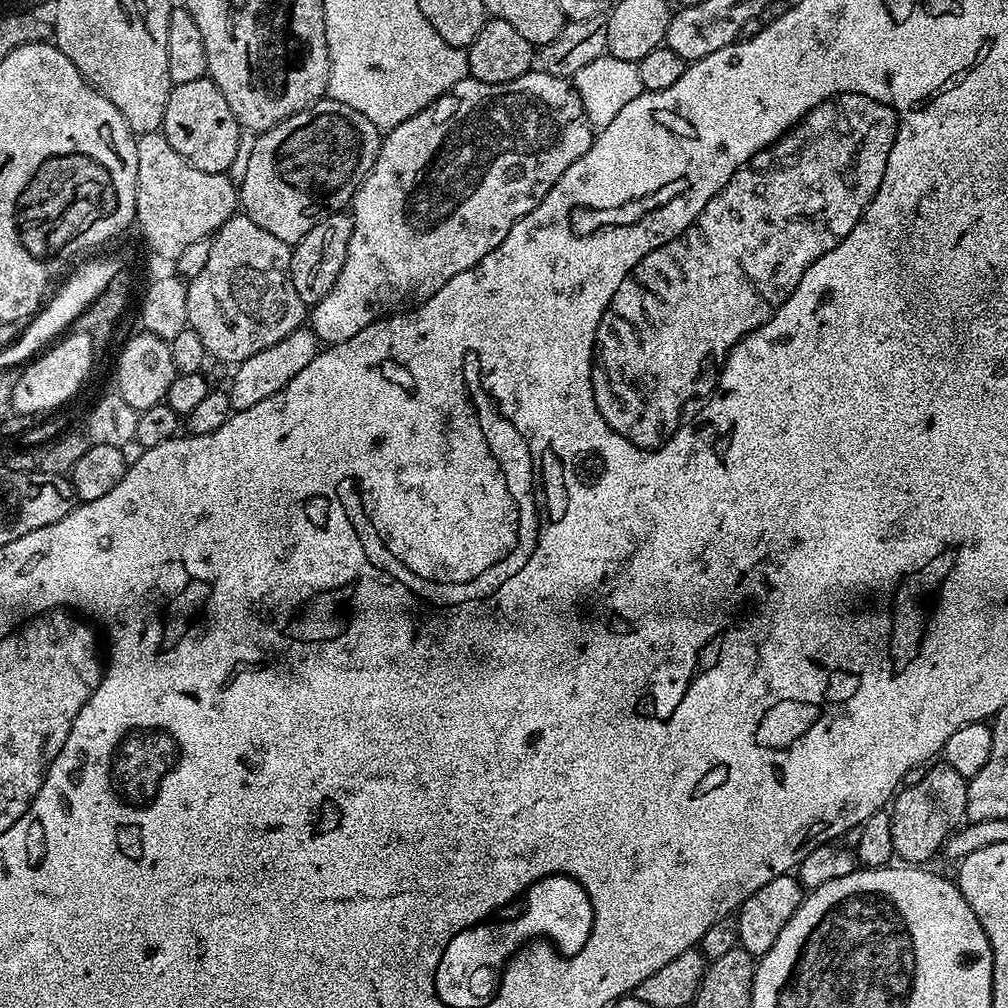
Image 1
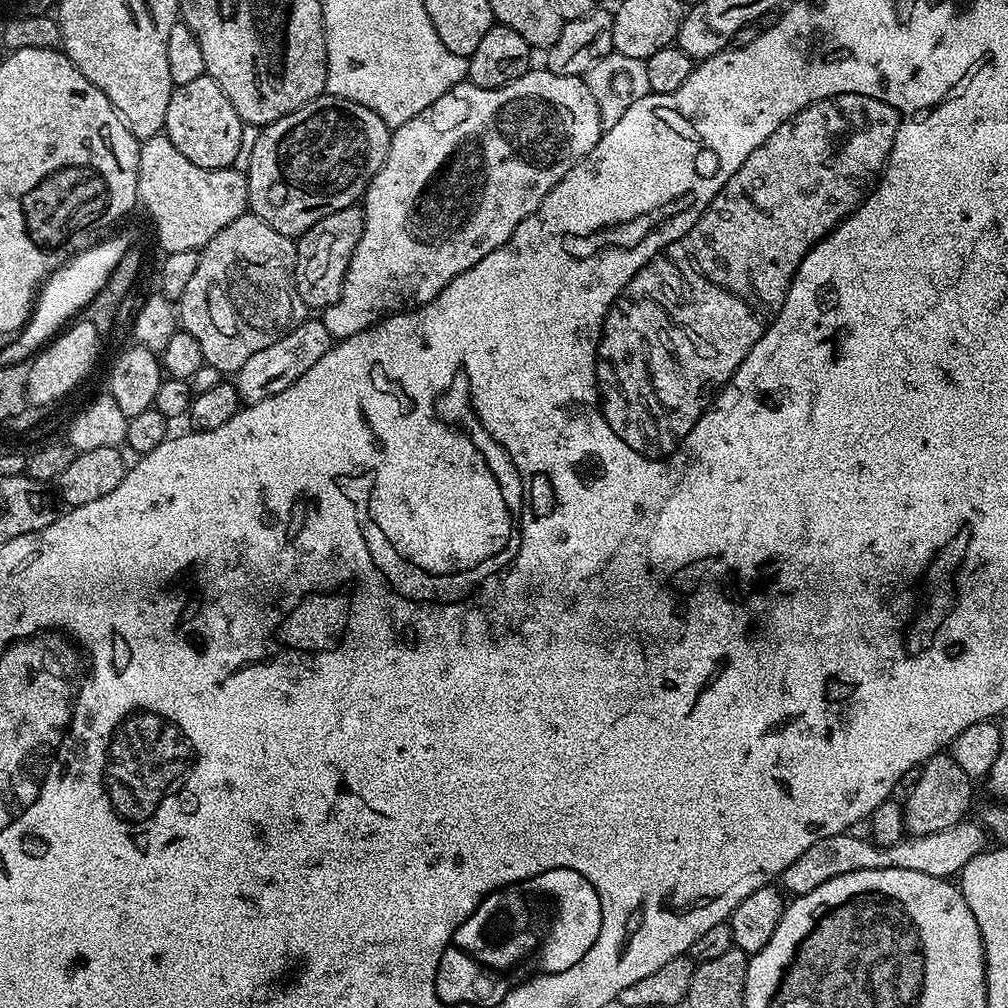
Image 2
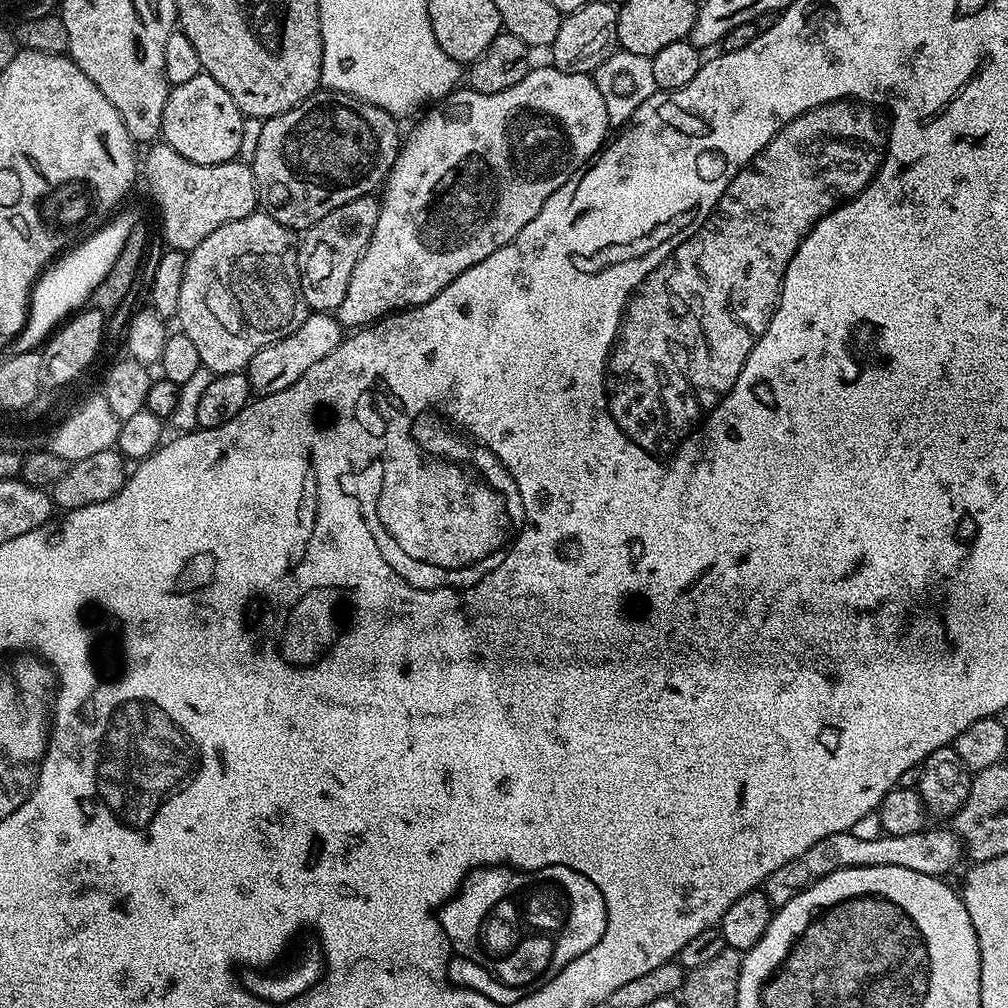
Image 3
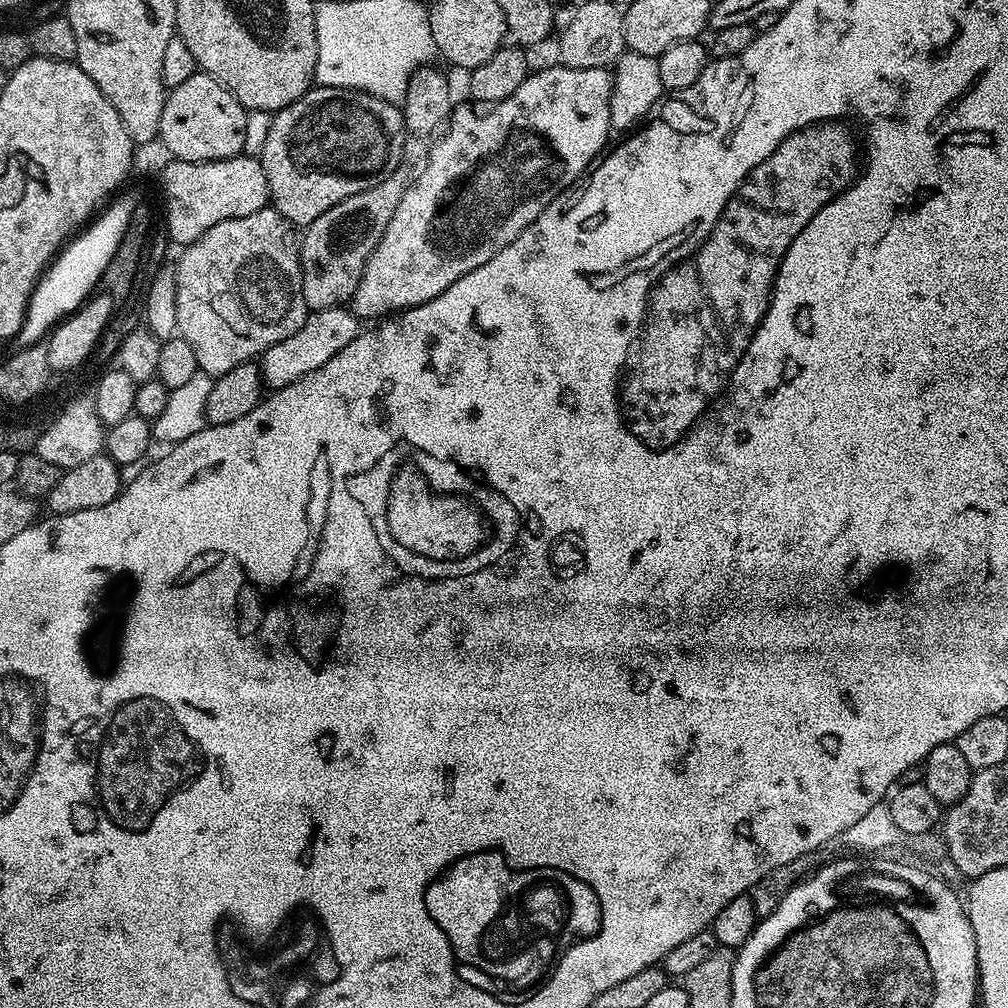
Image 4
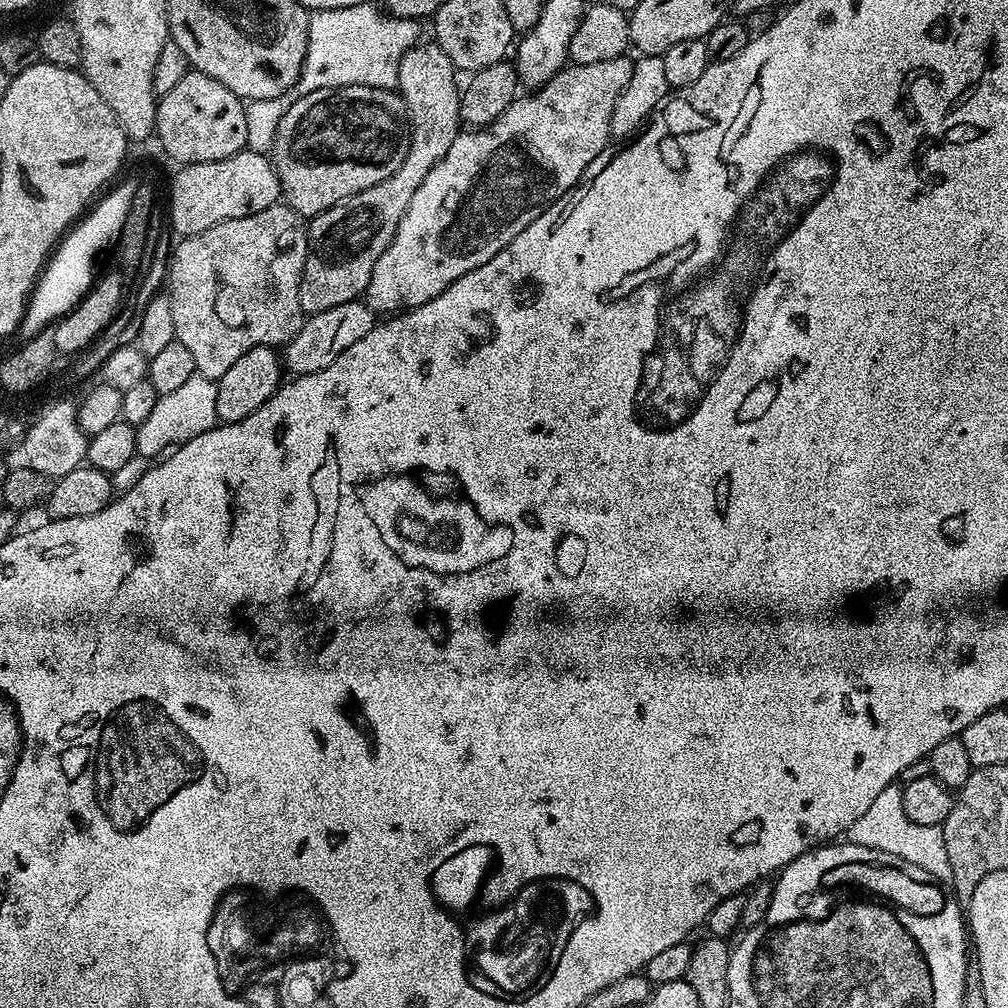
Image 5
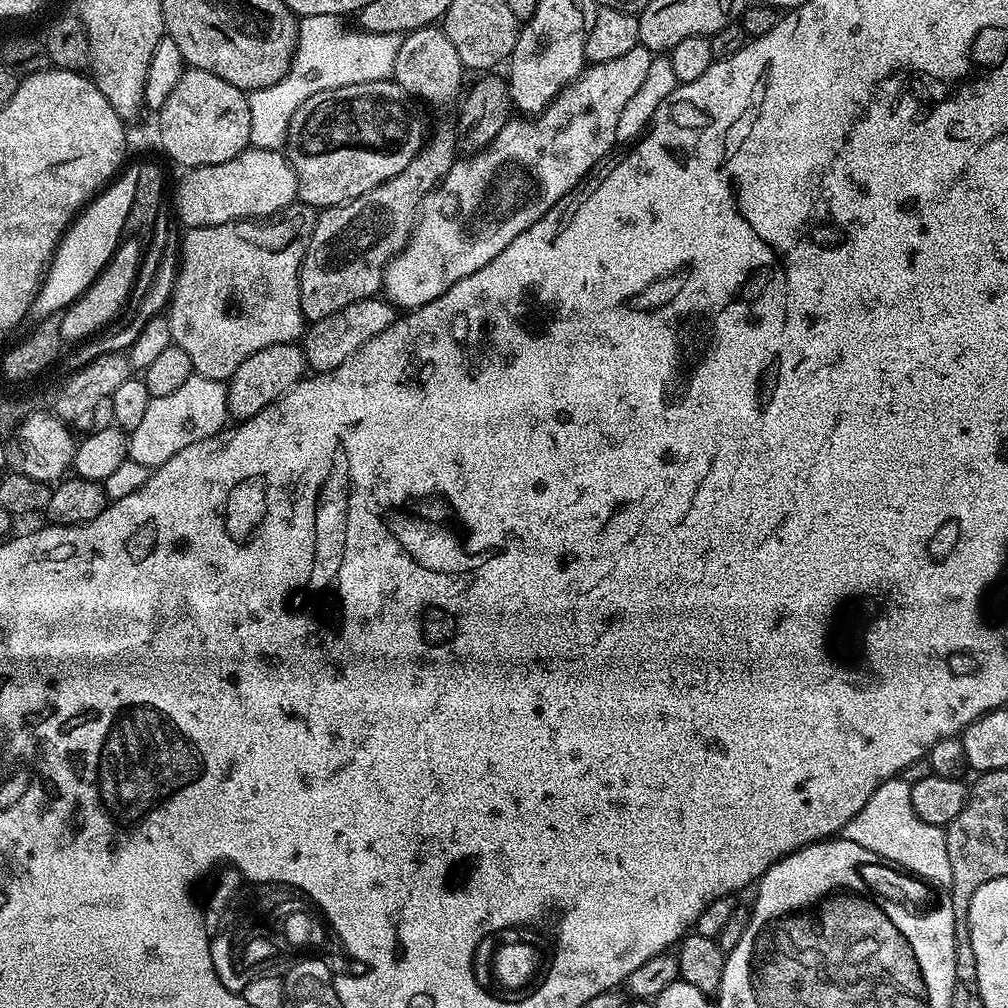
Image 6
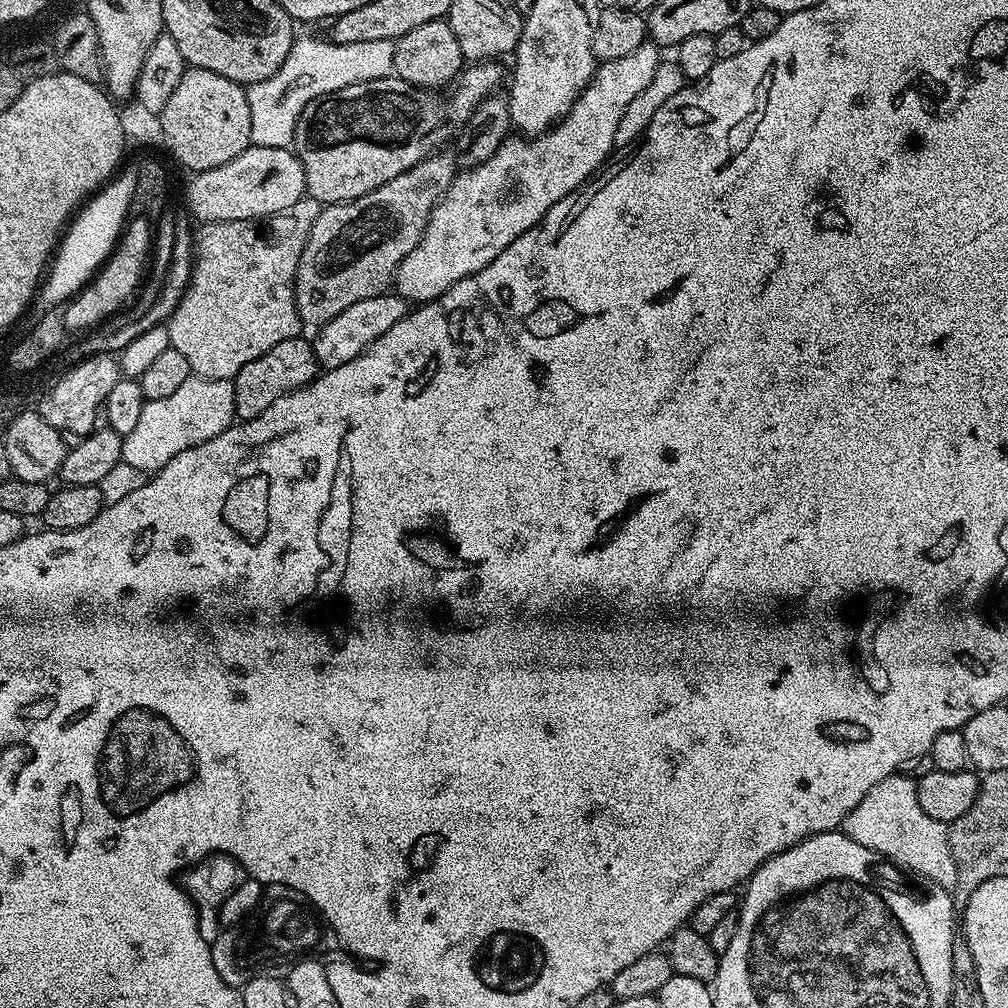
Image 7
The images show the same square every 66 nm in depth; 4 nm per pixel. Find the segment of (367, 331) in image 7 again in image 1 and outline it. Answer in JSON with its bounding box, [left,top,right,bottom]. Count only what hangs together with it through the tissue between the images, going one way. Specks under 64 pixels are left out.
[226,326,322,412]

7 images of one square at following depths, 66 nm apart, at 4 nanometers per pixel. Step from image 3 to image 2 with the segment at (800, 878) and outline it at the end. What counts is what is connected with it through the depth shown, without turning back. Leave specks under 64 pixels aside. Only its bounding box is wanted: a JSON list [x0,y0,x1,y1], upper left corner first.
[780,821,988,896]

